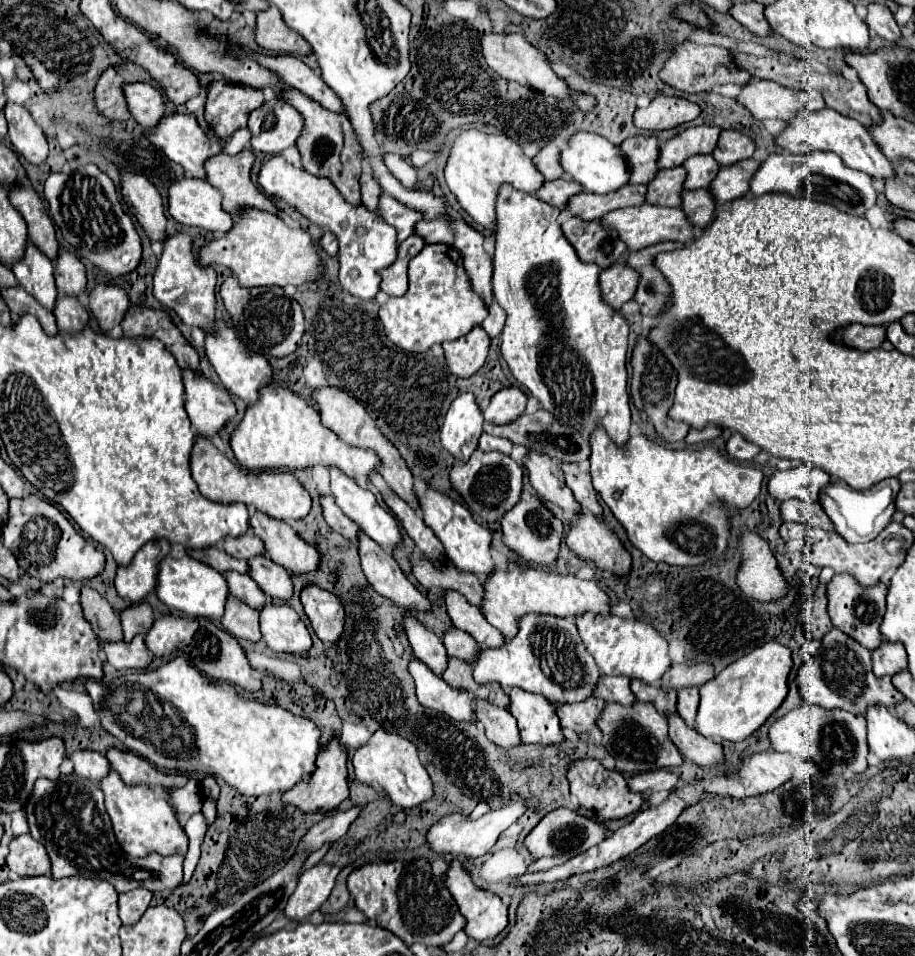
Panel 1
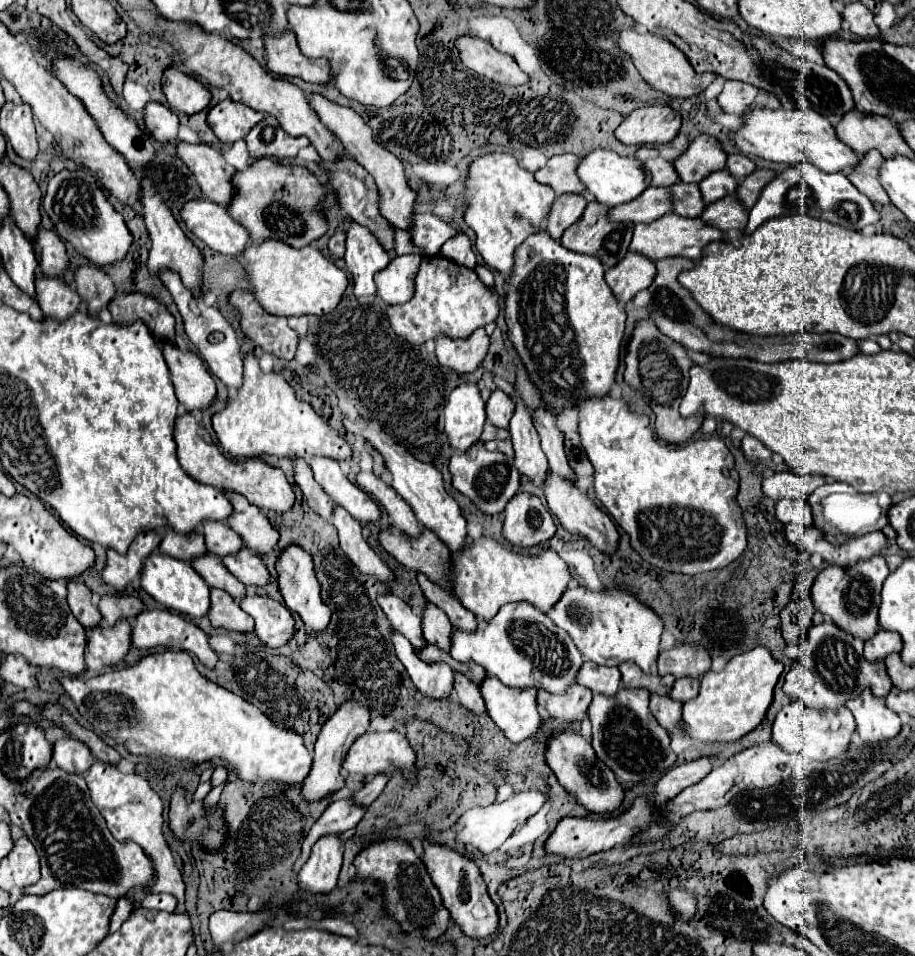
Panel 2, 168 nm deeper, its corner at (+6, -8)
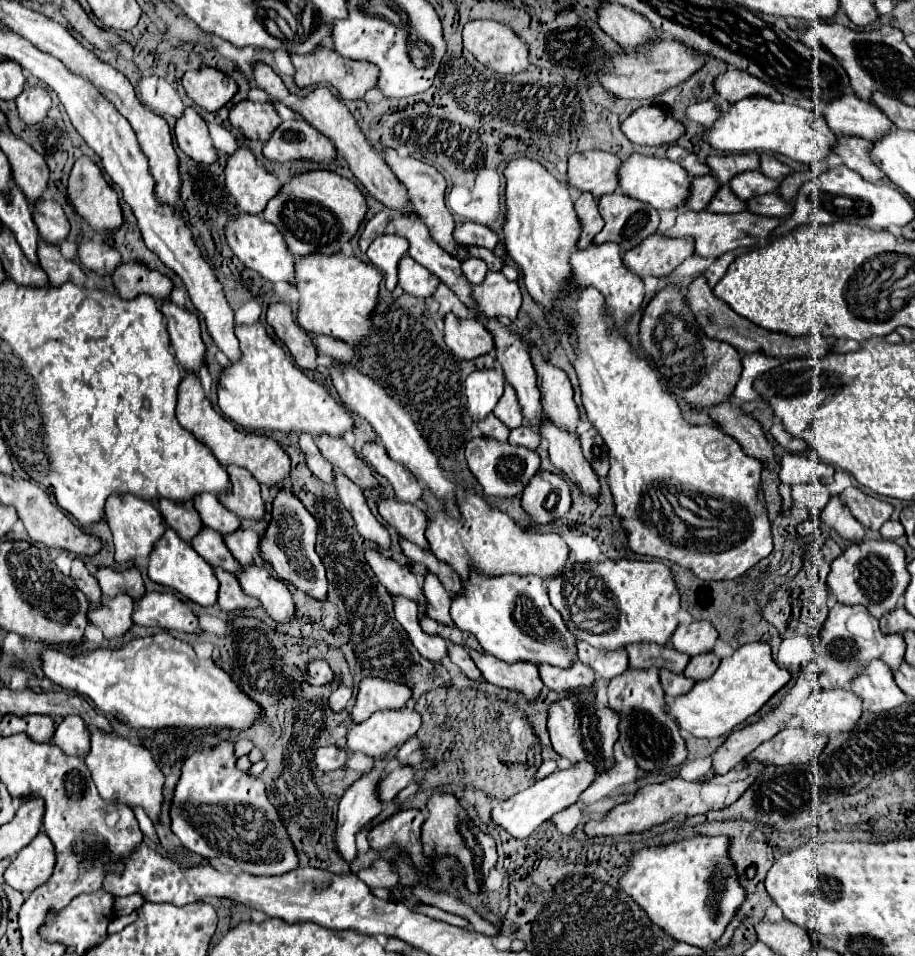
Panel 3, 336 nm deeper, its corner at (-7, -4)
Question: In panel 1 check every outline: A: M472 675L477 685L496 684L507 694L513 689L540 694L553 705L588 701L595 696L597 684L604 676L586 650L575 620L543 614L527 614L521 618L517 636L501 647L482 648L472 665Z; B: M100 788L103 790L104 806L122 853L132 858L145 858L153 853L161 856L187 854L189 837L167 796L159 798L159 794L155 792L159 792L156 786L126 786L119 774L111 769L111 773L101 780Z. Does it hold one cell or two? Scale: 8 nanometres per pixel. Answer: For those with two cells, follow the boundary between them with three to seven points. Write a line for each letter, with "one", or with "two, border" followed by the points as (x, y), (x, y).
A: one
B: one

